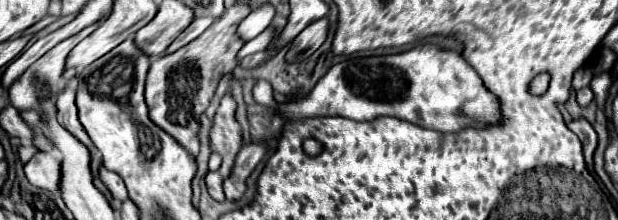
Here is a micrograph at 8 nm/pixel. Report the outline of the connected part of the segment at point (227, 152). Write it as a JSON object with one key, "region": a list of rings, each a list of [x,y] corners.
{"region":[[[227,93],[221,99],[221,107],[215,113],[213,119],[213,129],[211,129],[211,149],[217,151],[223,157],[223,163],[217,171],[209,171],[205,177],[205,185],[209,195],[215,201],[223,201],[223,179],[227,179],[231,175],[233,169],[233,161],[237,157],[237,153],[243,147],[243,131],[241,125],[235,119],[235,109],[237,103],[233,99],[231,93]]]}

